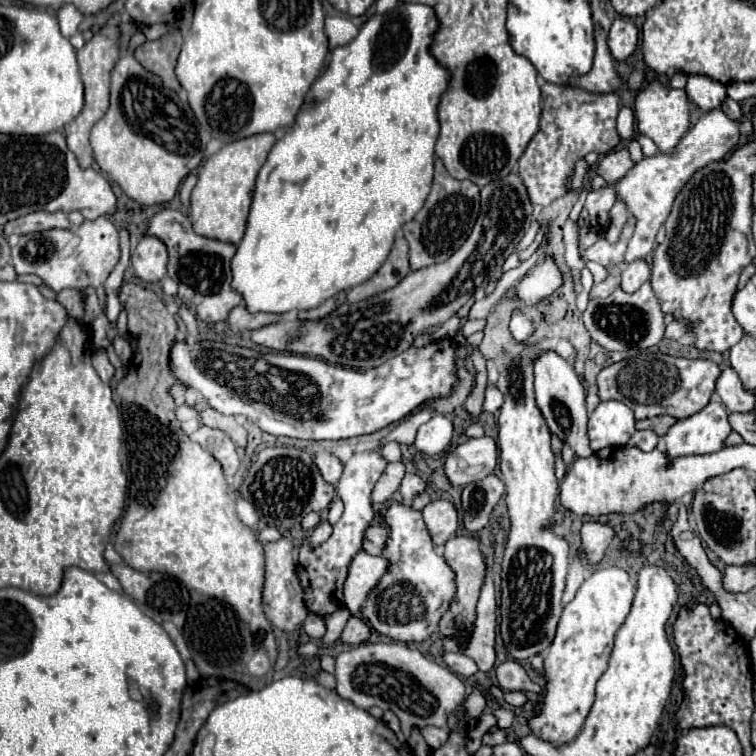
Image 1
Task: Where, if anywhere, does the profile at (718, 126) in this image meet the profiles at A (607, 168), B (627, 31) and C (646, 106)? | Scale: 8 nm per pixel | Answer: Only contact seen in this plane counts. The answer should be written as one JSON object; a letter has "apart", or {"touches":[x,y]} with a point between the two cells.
{"A":{"touches":[611,180]},"B":"apart","C":{"touches":[677,144]}}

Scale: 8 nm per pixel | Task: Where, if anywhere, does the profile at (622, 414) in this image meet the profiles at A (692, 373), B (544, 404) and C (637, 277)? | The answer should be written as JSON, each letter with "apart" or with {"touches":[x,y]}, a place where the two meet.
{"A":{"touches":[624,404]},"B":{"touches":[588,435]},"C":"apart"}

